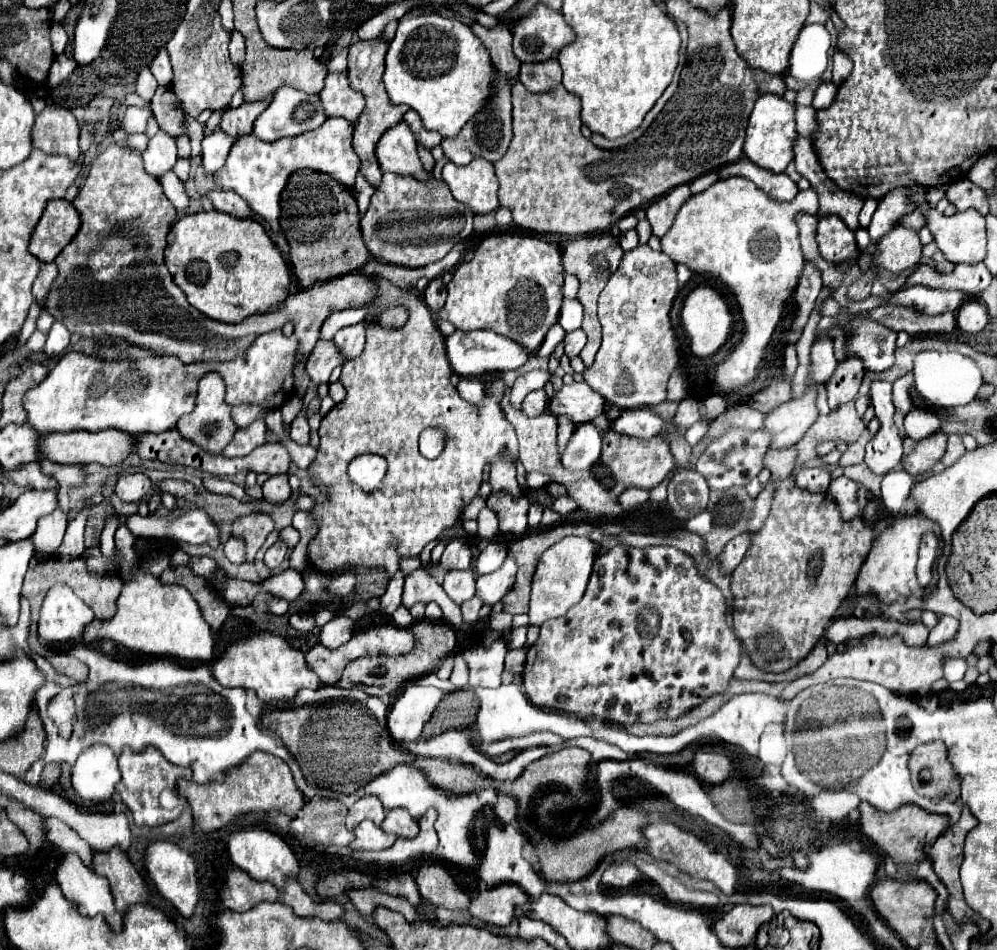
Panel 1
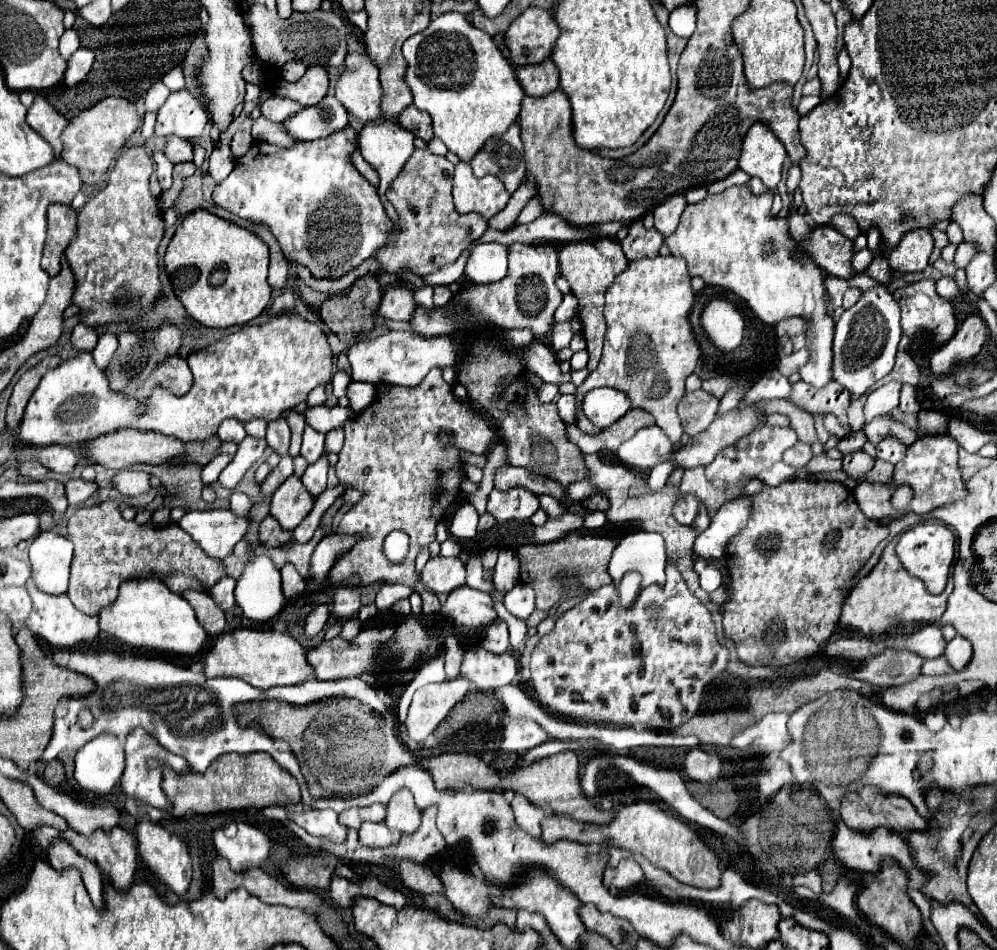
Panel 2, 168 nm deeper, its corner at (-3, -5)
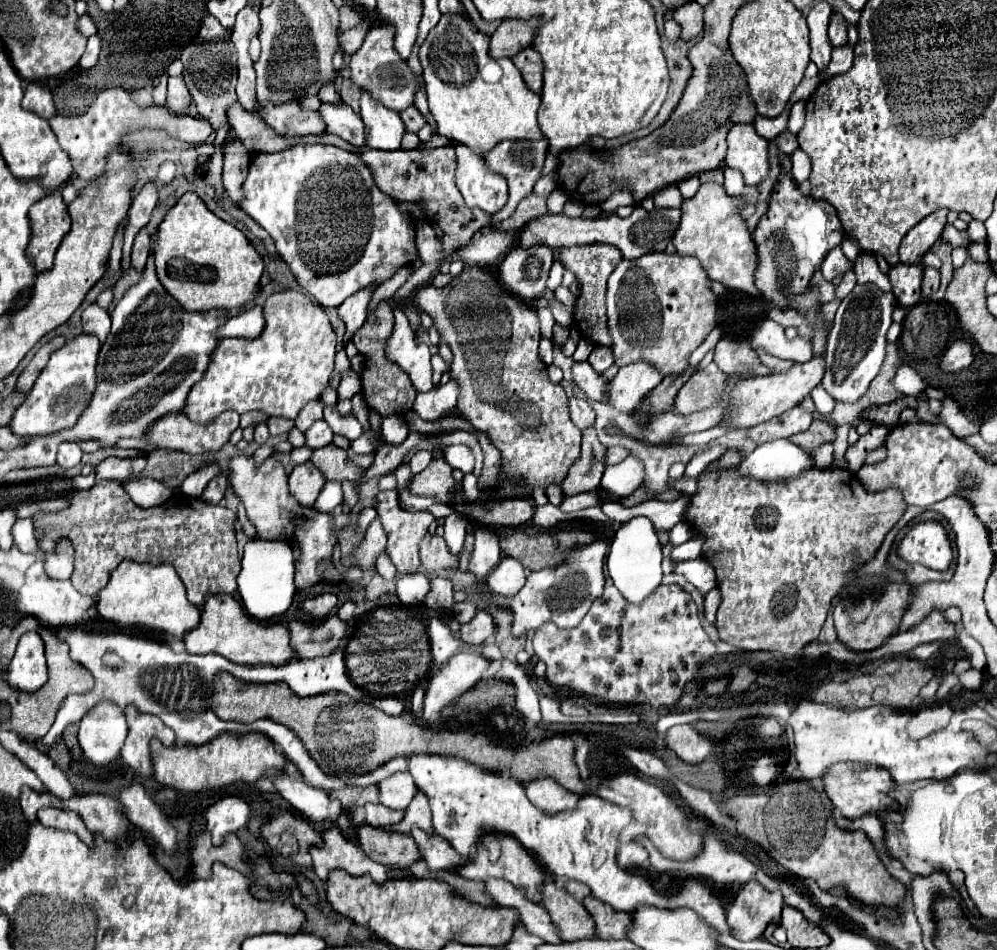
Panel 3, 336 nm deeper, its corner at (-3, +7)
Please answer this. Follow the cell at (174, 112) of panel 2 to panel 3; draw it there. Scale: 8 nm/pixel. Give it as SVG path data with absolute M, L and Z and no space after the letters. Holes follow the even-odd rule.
M170 78L168 80L168 104L174 112L180 112L184 108L188 108L190 104L190 92L184 84L184 78Z

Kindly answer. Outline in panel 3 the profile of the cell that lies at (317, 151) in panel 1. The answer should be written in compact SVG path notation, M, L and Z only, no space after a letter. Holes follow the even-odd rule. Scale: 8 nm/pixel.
M296 144L288 150L282 150L282 152L274 153L259 153L252 158L252 164L248 168L248 178L244 182L244 200L242 200L242 210L252 216L264 230L270 232L270 236L274 238L276 242L276 250L278 254L282 256L282 260L290 266L296 282L316 298L316 302L324 308L338 308L348 296L372 286L372 284L382 284L386 282L388 278L392 278L396 274L398 268L406 266L412 262L412 258L418 258L418 248L416 248L416 228L414 228L414 220L406 214L400 212L400 208L396 206L396 202L386 196L376 184L374 184L374 178L372 178L372 172L370 168L358 158L354 156L352 152L348 150L342 150L338 146L326 146L326 144Z

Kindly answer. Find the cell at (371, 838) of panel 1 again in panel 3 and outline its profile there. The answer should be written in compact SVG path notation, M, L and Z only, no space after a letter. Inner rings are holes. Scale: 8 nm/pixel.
M366 804L364 808L366 808L366 822L370 826L384 828L384 830L398 824L402 820L402 816L404 816L402 810L390 810L390 808L382 806L382 804Z

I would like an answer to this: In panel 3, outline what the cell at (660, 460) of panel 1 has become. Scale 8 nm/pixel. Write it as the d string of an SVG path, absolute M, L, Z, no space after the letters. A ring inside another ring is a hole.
M814 356L804 364L794 364L788 372L780 372L772 376L756 376L756 378L742 380L736 386L730 386L730 398L728 398L730 416L724 420L724 424L730 424L734 428L752 428L756 424L762 424L766 420L772 420L792 410L810 394L814 386L820 384L820 380L824 378L824 372L826 372L826 364L822 356Z

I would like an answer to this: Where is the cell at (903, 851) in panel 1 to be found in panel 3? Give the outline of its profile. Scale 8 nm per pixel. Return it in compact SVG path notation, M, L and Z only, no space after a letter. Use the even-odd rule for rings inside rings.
M834 764L822 774L822 782L832 806L840 810L844 818L854 820L864 814L878 814L878 810L884 808L898 808L898 804L886 794L894 786L890 772L874 764Z

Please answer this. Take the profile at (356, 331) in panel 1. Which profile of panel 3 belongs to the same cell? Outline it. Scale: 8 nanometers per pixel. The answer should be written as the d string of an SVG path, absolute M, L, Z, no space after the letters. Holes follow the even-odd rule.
M514 246L500 266L500 282L514 296L532 304L546 290L554 250L548 246L520 248Z

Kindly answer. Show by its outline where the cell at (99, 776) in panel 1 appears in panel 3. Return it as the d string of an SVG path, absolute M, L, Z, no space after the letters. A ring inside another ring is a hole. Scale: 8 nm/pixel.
M102 700L80 720L78 742L92 764L106 766L118 758L126 732L128 726L122 708L112 700Z

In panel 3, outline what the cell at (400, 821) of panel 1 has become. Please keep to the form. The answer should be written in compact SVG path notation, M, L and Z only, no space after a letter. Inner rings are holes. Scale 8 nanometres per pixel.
M408 772L392 774L390 778L382 780L378 788L380 788L380 802L394 810L406 810L416 794L416 784Z

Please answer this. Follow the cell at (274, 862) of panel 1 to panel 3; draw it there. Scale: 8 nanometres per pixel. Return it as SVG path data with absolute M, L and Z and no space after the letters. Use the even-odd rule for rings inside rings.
M226 796L226 798L222 798L222 800L214 802L214 804L210 804L210 806L206 808L206 828L208 828L208 832L212 834L214 846L220 846L222 840L224 840L224 836L226 836L228 832L236 832L236 830L244 828L244 826L248 824L248 818L250 818L250 808L248 808L248 804L246 804L242 798Z

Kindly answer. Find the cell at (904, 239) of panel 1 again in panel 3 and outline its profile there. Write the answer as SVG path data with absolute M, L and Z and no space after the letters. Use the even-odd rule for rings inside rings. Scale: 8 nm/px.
M940 208L938 212L932 212L926 216L920 224L916 224L902 240L900 244L900 262L902 264L918 264L922 256L934 246L934 242L942 236L942 230L946 226L948 210Z

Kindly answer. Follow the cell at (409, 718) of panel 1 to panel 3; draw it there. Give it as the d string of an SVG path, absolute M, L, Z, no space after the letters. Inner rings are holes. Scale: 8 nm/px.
M478 652L452 656L442 668L434 672L428 682L422 720L434 720L446 704L470 690L476 682L480 682L488 666L490 660Z

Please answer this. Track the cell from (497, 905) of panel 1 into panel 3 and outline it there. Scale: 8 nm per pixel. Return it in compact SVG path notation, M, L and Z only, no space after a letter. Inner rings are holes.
M416 828L412 832L412 838L418 844L420 856L422 860L426 860L430 870L438 870L438 868L454 868L458 864L466 864L468 860L462 858L446 838L434 834L434 836L426 836L426 832L422 832L420 828Z

